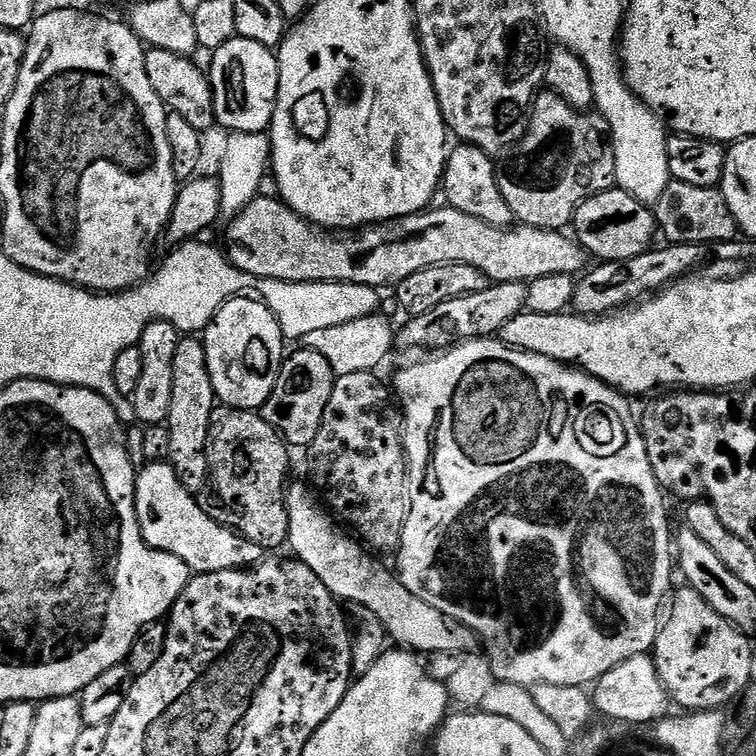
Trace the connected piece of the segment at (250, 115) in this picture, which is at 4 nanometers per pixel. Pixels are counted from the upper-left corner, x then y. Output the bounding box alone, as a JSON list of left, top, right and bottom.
[210,35,280,133]

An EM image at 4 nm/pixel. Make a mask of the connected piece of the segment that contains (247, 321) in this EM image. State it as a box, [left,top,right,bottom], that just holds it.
[202,294,286,412]

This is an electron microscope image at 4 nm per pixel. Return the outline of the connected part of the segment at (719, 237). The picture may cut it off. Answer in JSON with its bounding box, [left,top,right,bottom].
[654,181,738,246]

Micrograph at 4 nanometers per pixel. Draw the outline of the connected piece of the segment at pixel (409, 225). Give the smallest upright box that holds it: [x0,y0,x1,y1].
[226,195,586,290]

